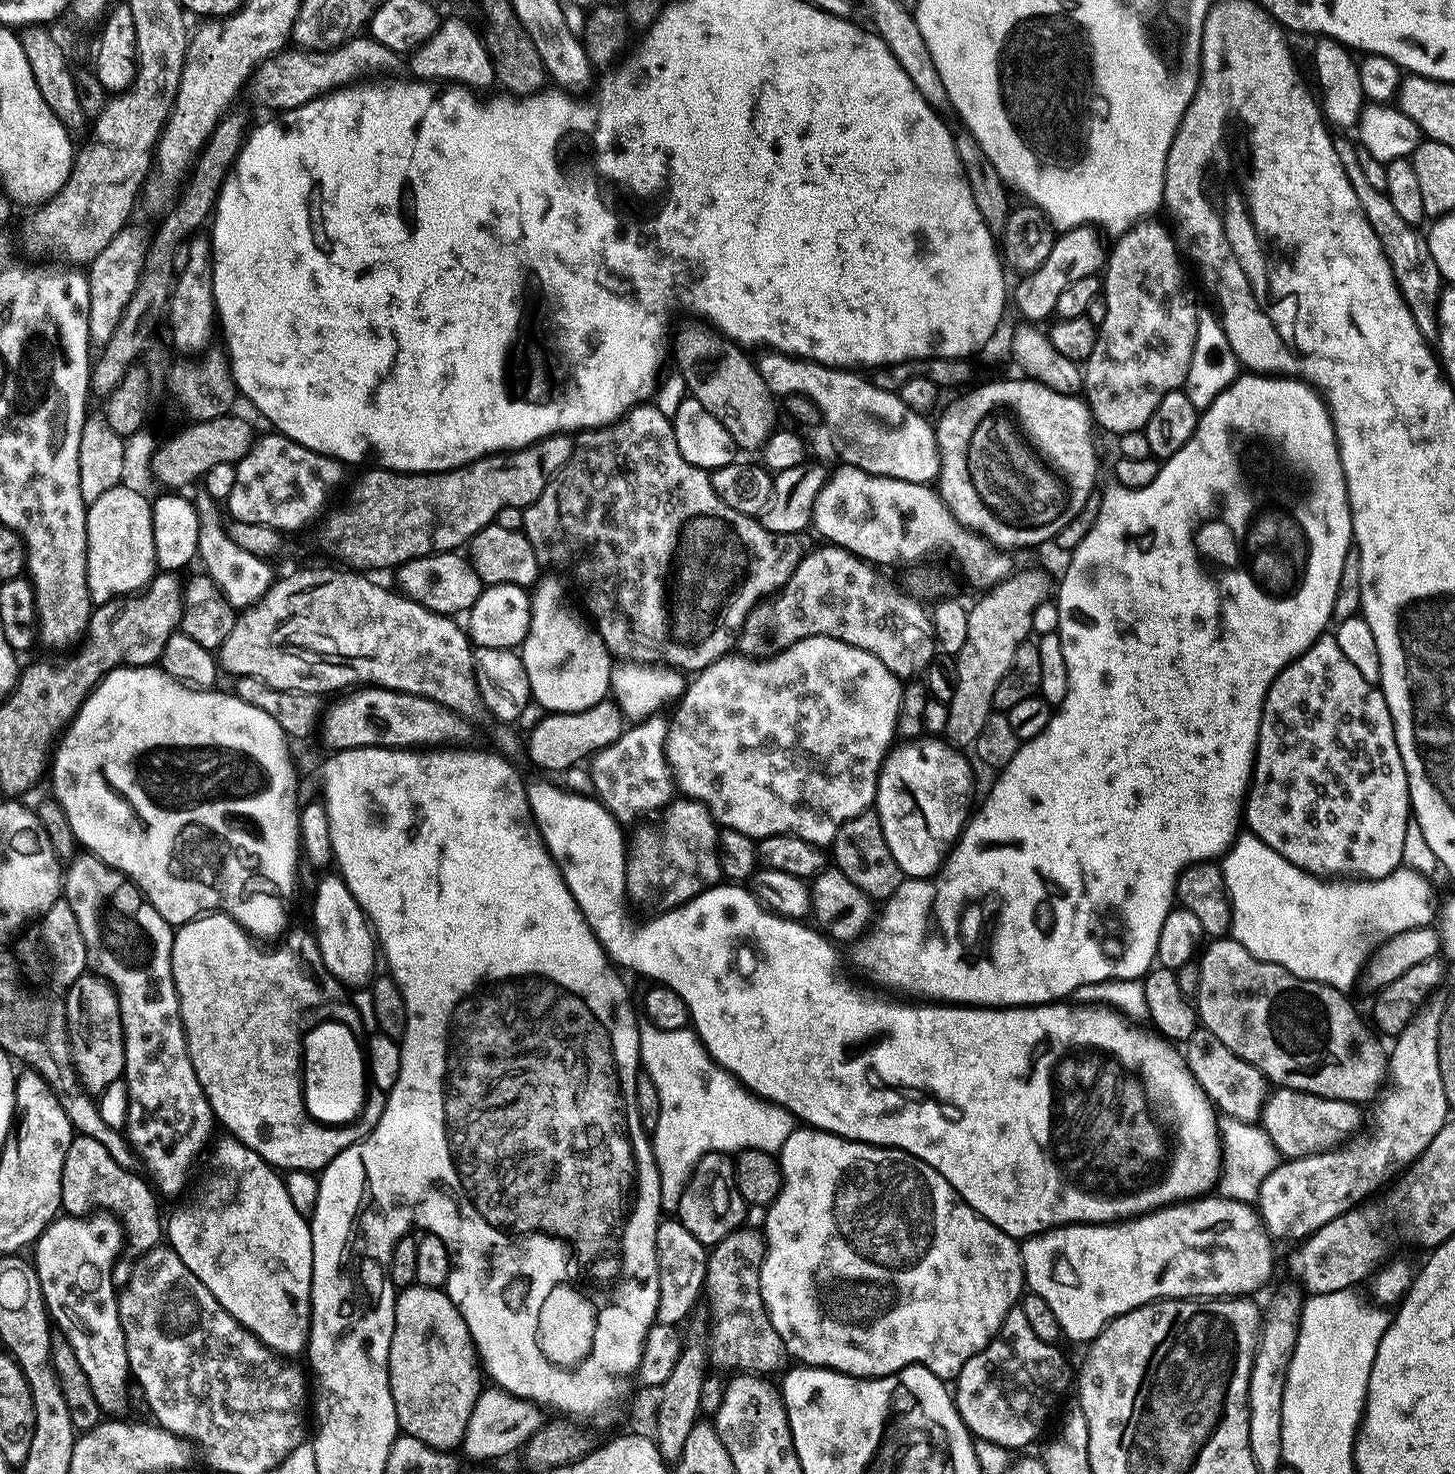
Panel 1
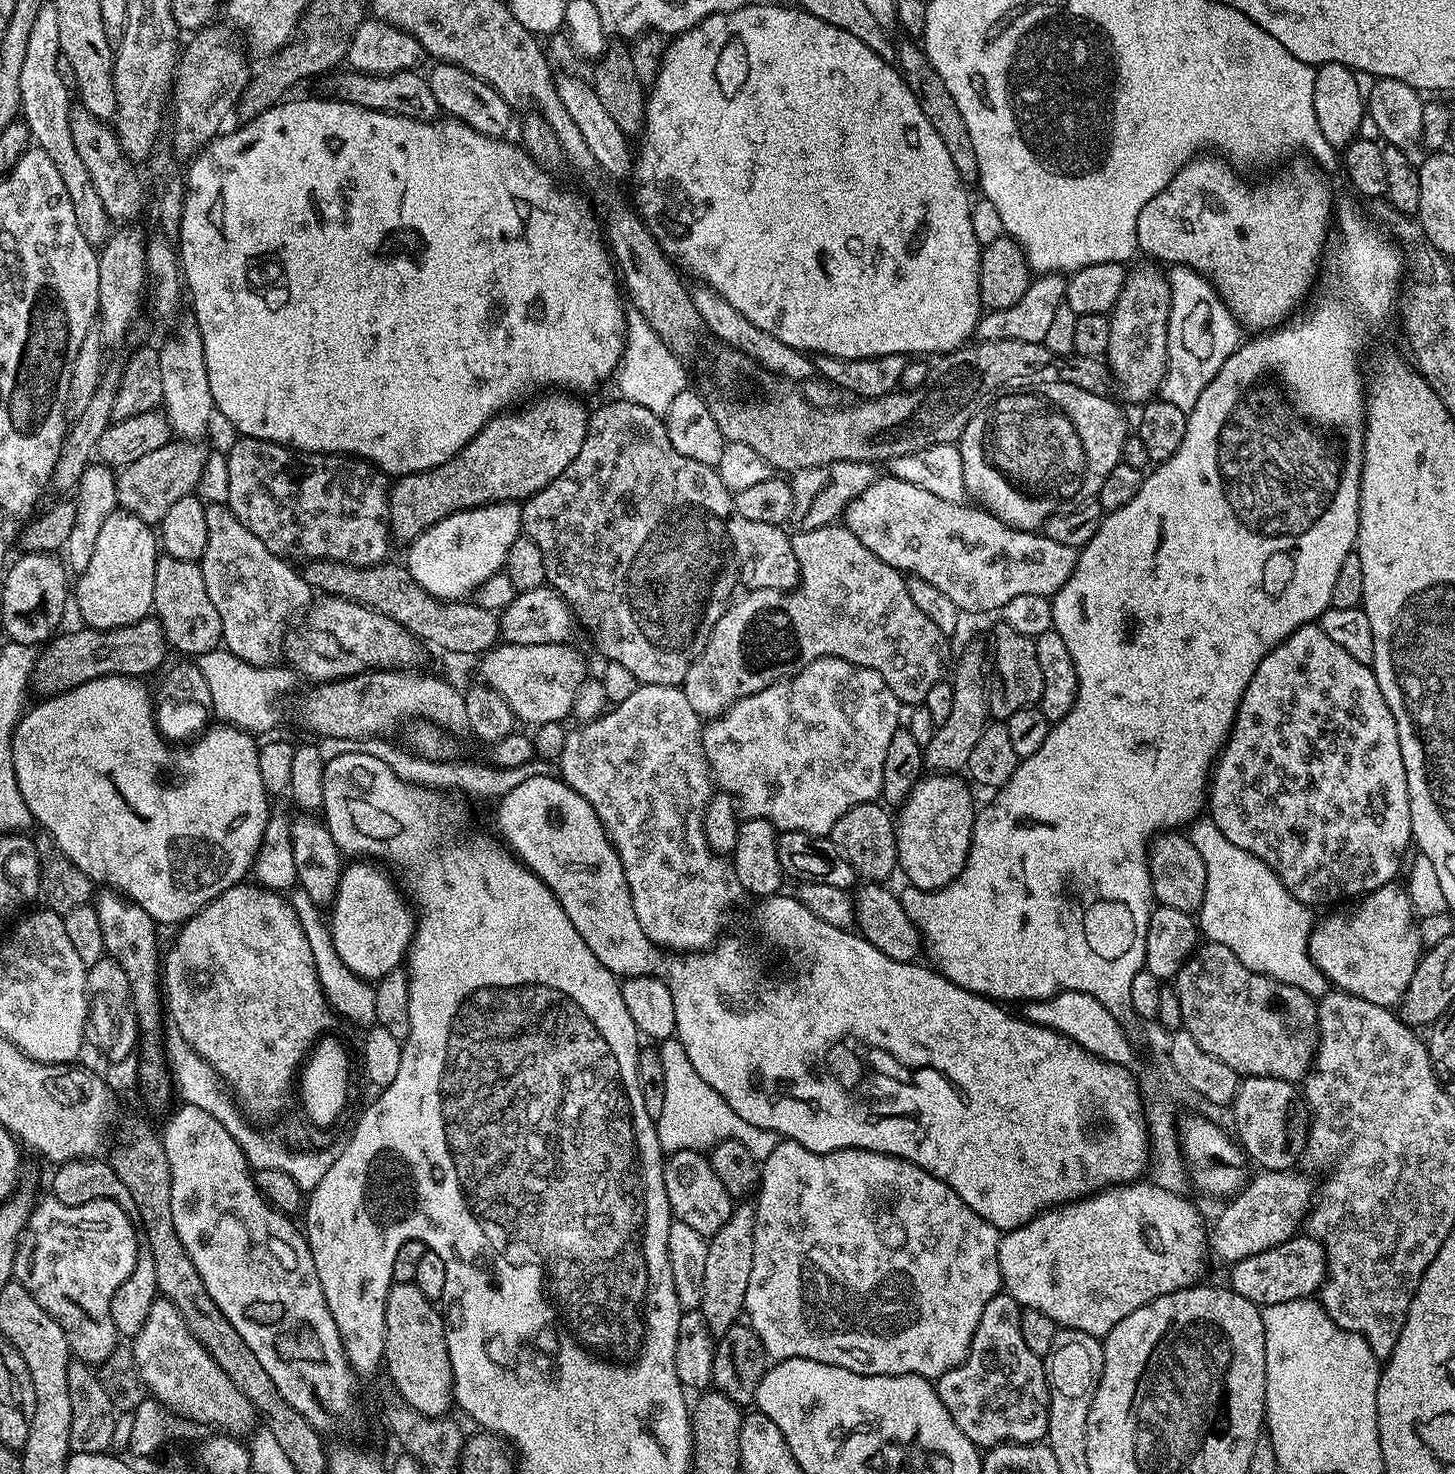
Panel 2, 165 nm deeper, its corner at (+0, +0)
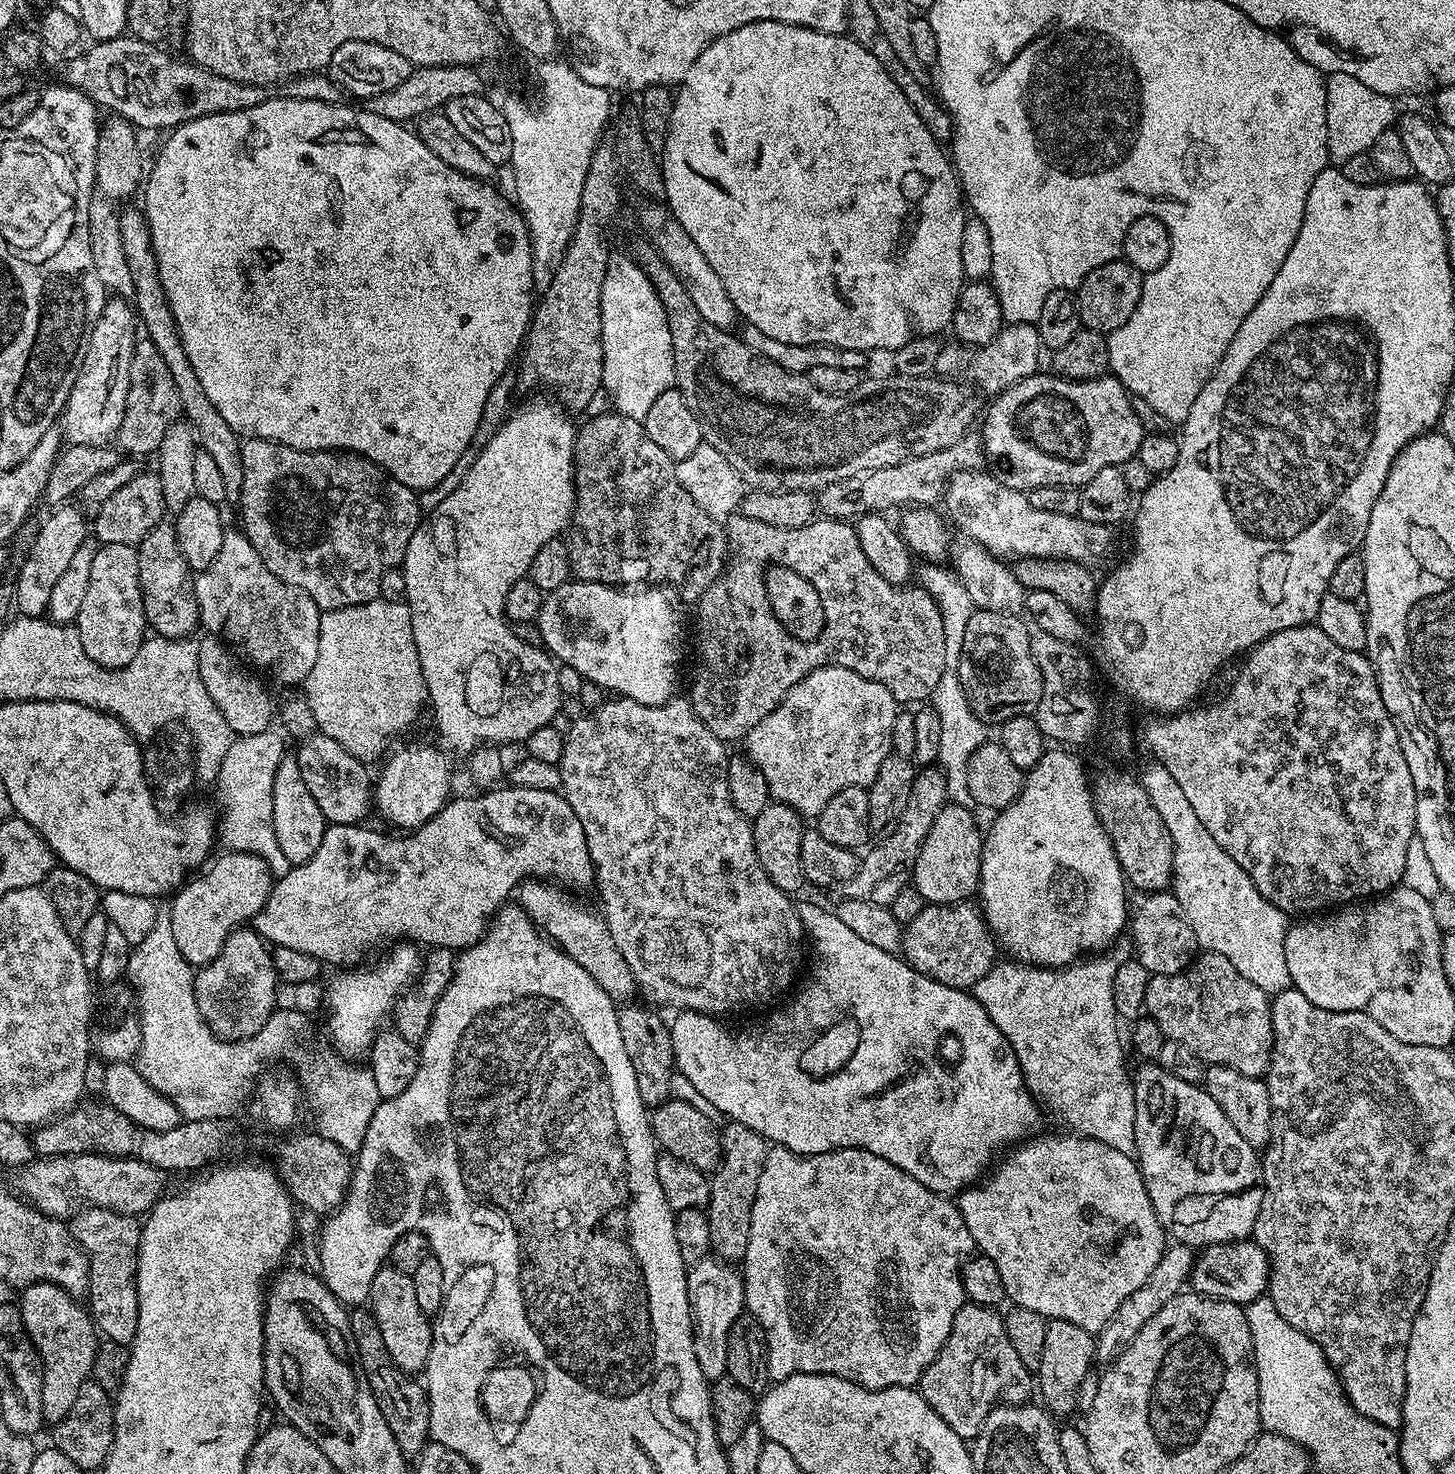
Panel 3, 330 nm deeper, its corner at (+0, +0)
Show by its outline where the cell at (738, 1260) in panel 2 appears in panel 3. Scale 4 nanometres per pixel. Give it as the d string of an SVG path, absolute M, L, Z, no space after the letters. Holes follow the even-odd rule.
M735 1122L725 1125L720 1133L720 1164L710 1176L706 1211L710 1222L711 1251L725 1262L740 1262L750 1242L750 1214L754 1210L758 1178L762 1178L762 1166L768 1157L770 1144L750 1126Z

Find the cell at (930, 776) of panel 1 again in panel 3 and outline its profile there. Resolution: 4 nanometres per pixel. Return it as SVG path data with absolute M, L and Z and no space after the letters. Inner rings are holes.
M962 804L944 807L942 814L934 818L934 826L930 826L926 842L922 842L922 850L914 866L912 884L927 903L962 904L977 895L984 838L982 828L976 825L971 811L973 812L971 807Z

